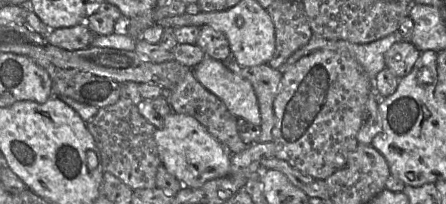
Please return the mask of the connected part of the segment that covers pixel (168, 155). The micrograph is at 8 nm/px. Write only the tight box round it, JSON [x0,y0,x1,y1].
[154,112,230,188]

